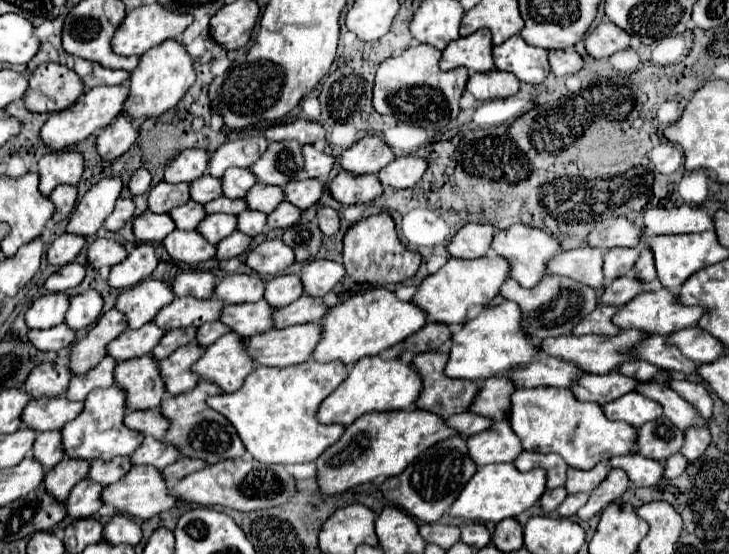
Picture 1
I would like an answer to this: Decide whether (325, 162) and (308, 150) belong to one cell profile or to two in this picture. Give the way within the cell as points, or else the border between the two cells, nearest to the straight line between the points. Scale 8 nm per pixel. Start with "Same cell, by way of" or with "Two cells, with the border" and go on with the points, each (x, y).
Same cell, by way of (321, 160)

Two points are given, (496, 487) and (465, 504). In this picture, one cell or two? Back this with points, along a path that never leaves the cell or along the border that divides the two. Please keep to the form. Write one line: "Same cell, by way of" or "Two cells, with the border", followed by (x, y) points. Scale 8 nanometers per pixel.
Same cell, by way of (481, 494)

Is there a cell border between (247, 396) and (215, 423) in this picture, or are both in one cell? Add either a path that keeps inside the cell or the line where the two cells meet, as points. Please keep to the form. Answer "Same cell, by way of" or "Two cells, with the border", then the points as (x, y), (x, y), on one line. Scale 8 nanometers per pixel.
Two cells, with the border (225, 392), (223, 395), (211, 396), (207, 400), (207, 404), (230, 420), (230, 423), (236, 428), (240, 439), (242, 439), (247, 449)

